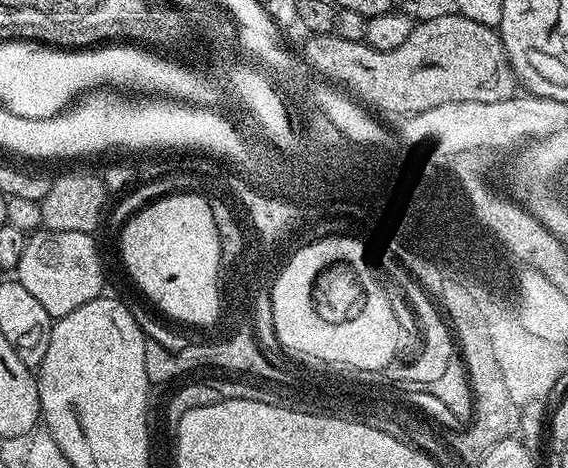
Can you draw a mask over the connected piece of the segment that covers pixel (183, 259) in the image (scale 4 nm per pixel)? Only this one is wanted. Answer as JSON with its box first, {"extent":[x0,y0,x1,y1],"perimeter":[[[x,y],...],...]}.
{"extent":[120,193,216,322],"perimeter":[[[165,193],[165,198],[144,206],[124,226],[120,234],[122,266],[131,266],[132,272],[144,288],[160,305],[167,307],[171,315],[191,319],[193,322],[209,322],[216,315],[216,233],[212,217],[204,202],[183,193]]]}

